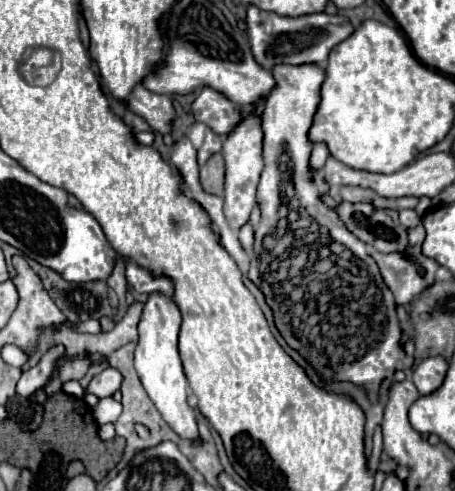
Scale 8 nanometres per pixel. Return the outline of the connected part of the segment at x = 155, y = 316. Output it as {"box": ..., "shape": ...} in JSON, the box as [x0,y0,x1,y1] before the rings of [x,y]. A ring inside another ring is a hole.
{"box":[136,294,202,446],"shape":[[[150,294],[144,304],[144,314],[138,324],[140,340],[136,346],[136,372],[138,378],[160,412],[162,420],[184,440],[190,440],[194,446],[202,444],[196,424],[196,412],[188,404],[188,380],[182,370],[182,362],[178,356],[178,330],[180,330],[180,312],[174,300],[162,294]]]}

